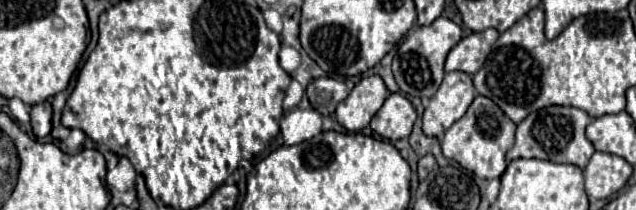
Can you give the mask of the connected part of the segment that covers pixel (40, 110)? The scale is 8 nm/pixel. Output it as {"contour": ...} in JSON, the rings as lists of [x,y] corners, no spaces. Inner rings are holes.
{"contour":[[[43,101],[43,103],[37,103],[33,105],[33,111],[31,111],[31,127],[33,127],[33,133],[37,137],[45,137],[51,133],[51,103],[49,101]]]}

